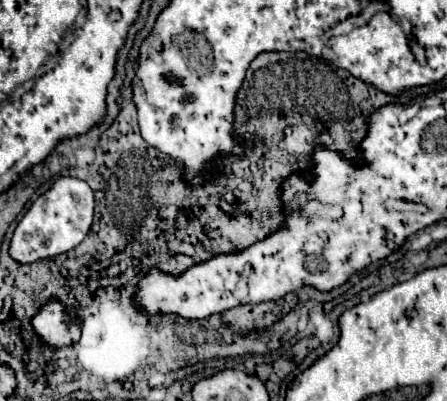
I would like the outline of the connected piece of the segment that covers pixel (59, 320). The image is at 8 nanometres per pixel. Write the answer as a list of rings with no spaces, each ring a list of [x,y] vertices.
[[[52,297],[38,307],[36,315],[30,319],[30,325],[44,345],[68,347],[80,341],[82,321],[82,317],[68,313],[60,299]]]

